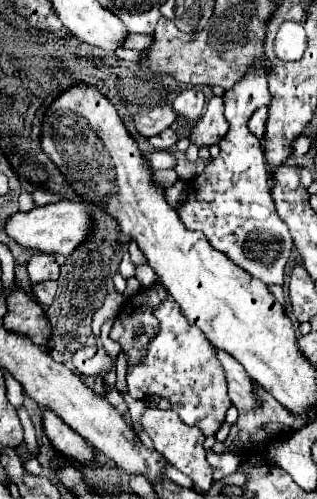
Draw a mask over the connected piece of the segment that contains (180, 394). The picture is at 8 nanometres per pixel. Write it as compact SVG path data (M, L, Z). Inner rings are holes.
M166 298L154 310L154 316L160 322L160 330L150 340L146 358L128 368L128 376L126 376L128 394L132 398L138 398L138 400L142 400L146 394L158 394L162 398L168 398L172 402L172 410L182 418L182 422L186 422L190 426L198 426L204 432L204 436L216 434L216 430L224 422L224 414L226 414L226 410L230 406L228 394L226 394L226 384L224 384L224 372L220 370L220 362L216 362L216 348L208 342L208 338L204 338L200 328L196 328L194 324L190 324L184 318L184 314L182 314L182 310L180 310L176 300Z

